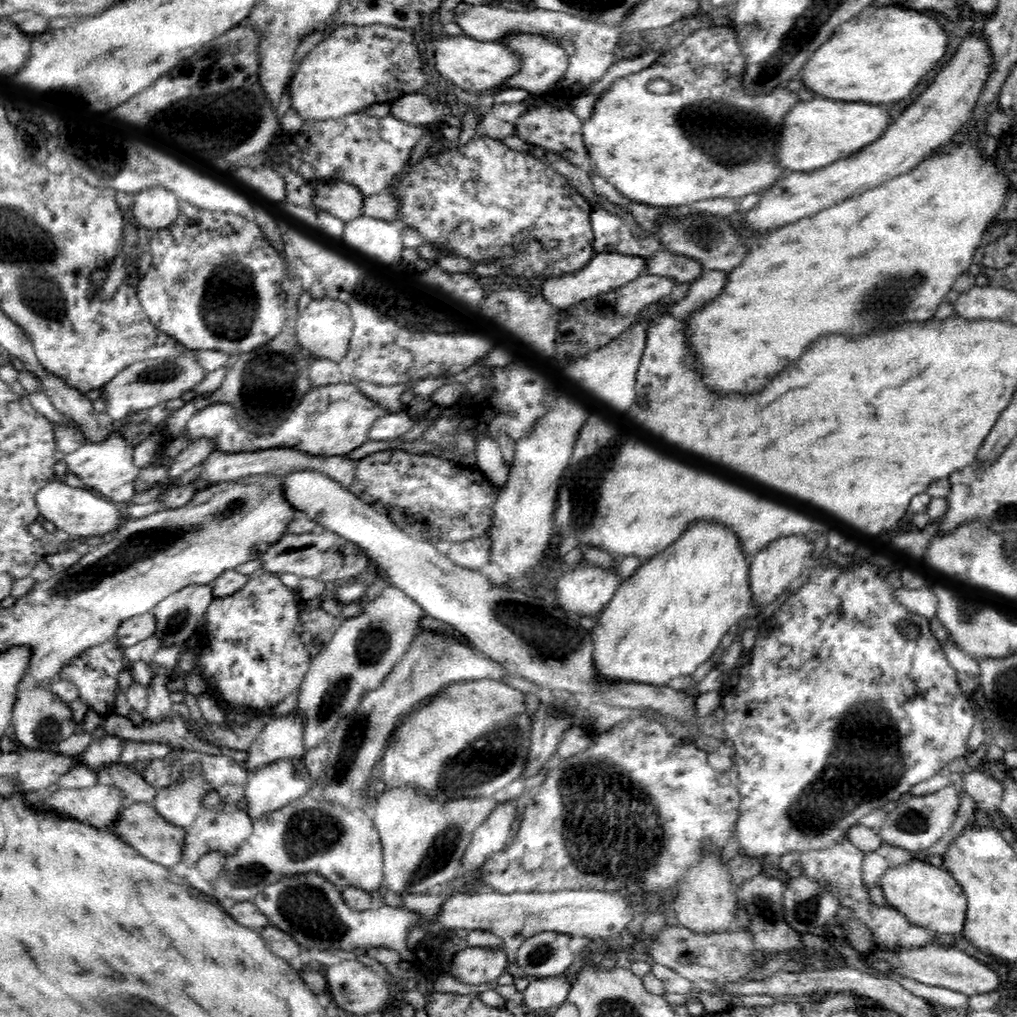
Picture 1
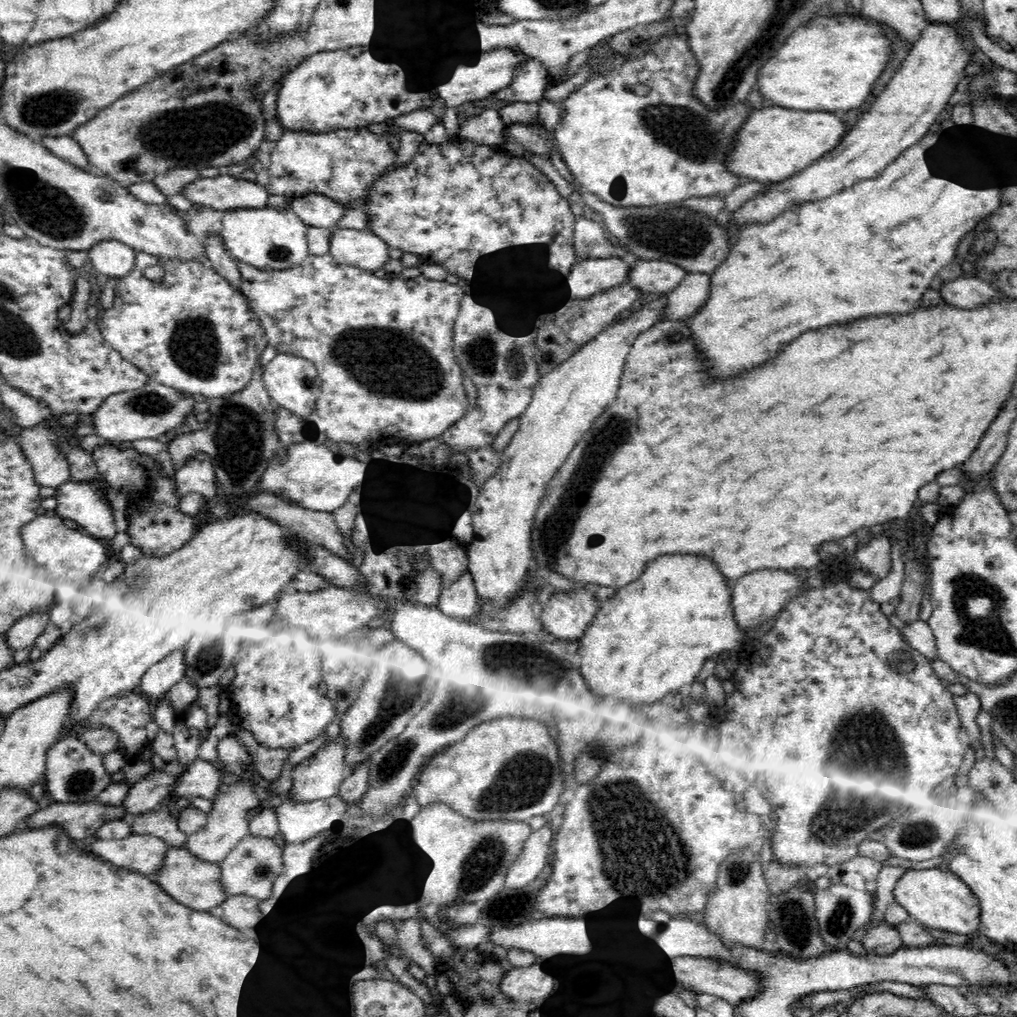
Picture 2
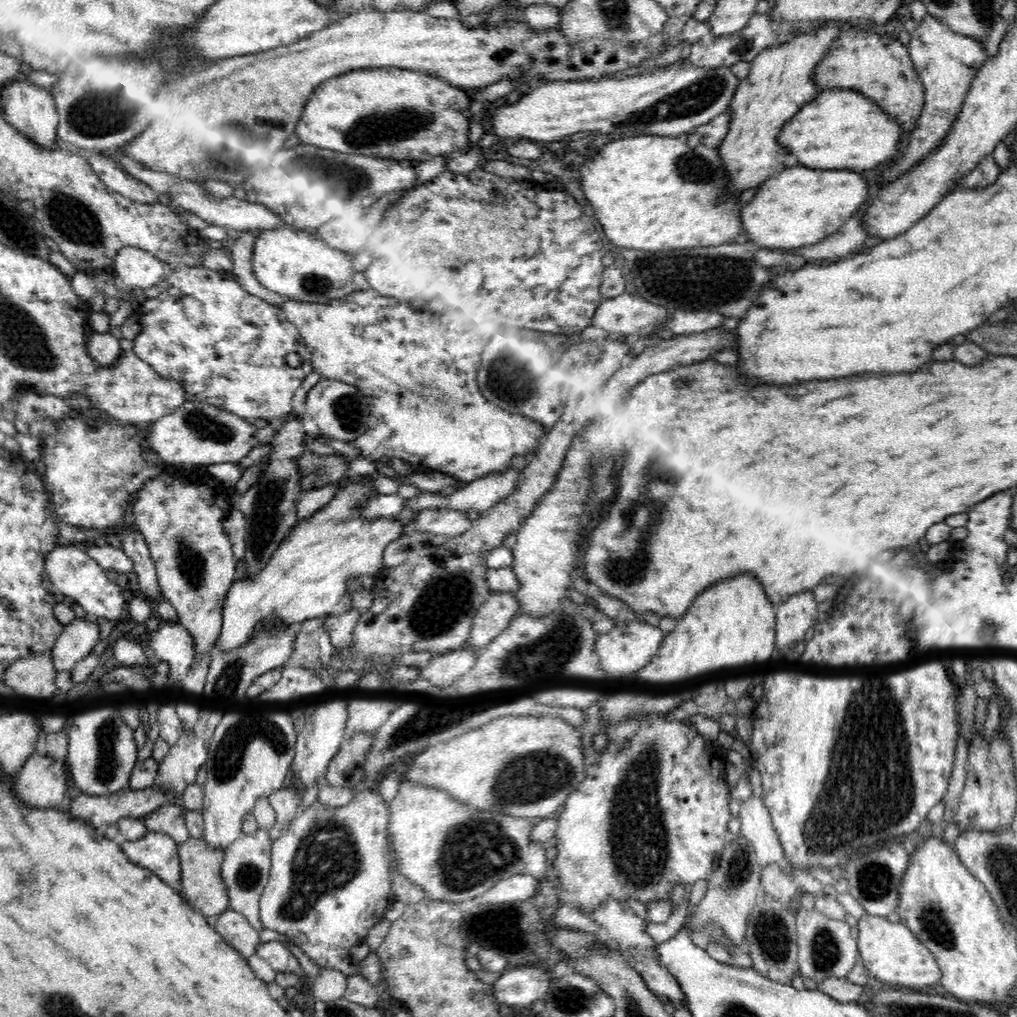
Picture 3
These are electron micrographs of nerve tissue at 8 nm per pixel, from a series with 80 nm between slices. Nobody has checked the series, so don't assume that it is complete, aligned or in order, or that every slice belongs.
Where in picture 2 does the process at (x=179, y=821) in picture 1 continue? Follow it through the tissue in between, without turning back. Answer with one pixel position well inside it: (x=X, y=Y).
(x=227, y=823)

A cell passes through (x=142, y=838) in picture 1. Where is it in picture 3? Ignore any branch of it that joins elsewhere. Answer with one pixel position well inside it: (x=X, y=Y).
(x=201, y=882)

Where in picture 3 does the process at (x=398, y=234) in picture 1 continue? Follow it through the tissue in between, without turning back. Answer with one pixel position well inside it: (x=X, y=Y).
(x=390, y=277)

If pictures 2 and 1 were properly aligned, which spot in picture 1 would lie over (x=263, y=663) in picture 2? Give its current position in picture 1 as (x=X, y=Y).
(x=238, y=614)

